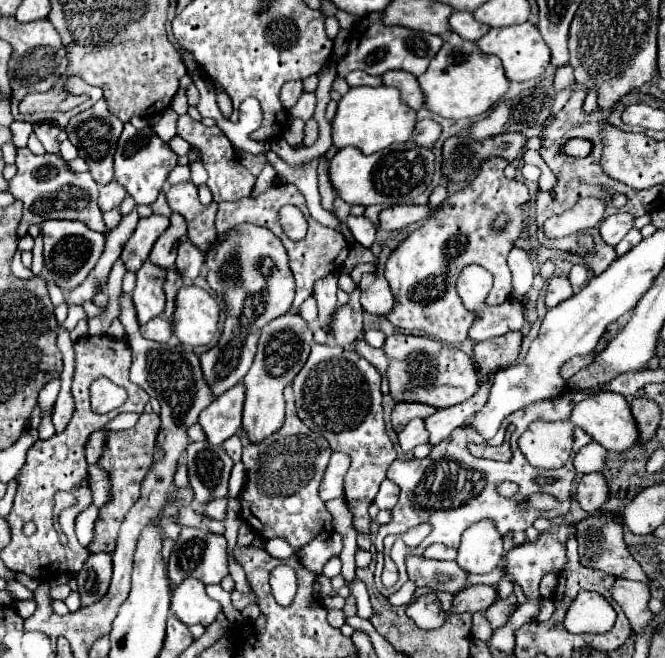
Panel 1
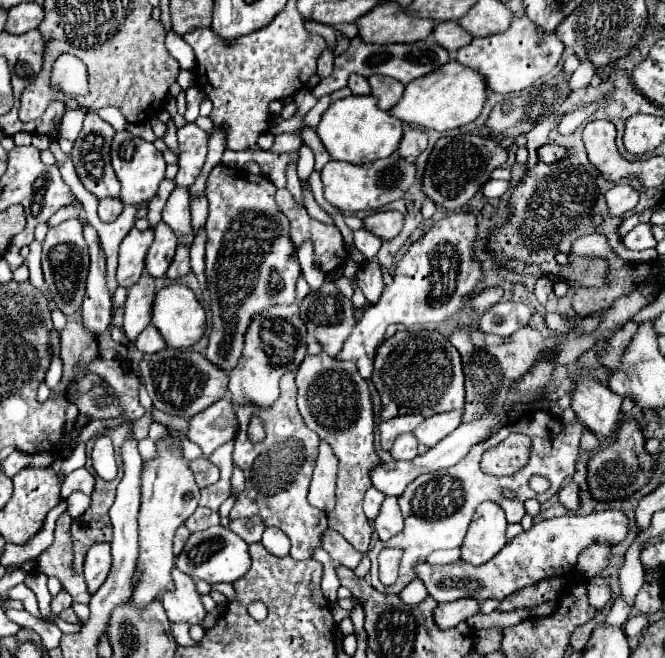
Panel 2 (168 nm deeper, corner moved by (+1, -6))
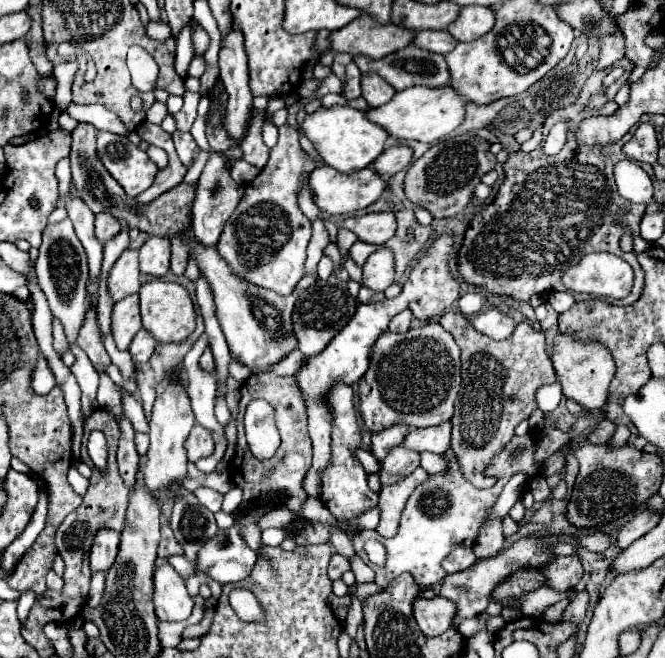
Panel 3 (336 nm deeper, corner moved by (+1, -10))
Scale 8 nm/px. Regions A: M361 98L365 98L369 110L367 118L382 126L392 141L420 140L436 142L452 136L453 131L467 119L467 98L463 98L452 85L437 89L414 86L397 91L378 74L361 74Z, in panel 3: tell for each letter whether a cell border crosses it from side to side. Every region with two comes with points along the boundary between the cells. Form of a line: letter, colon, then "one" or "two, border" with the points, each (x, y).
A: two, border (396, 90), (387, 102), (369, 109)

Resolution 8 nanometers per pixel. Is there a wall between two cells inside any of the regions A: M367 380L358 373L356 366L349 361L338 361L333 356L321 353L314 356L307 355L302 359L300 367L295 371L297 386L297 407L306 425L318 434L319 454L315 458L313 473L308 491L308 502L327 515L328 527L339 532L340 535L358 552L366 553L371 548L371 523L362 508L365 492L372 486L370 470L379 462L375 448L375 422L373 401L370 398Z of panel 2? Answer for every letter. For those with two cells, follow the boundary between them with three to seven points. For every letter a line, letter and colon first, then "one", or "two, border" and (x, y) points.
A: two, border (320, 439), (323, 438), (329, 444), (338, 461), (334, 490), (335, 503), (327, 515)

